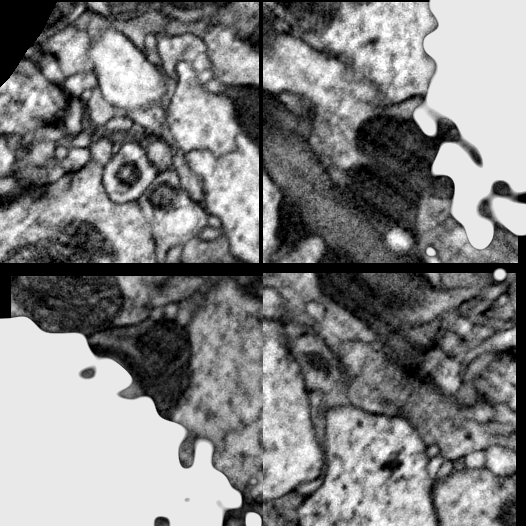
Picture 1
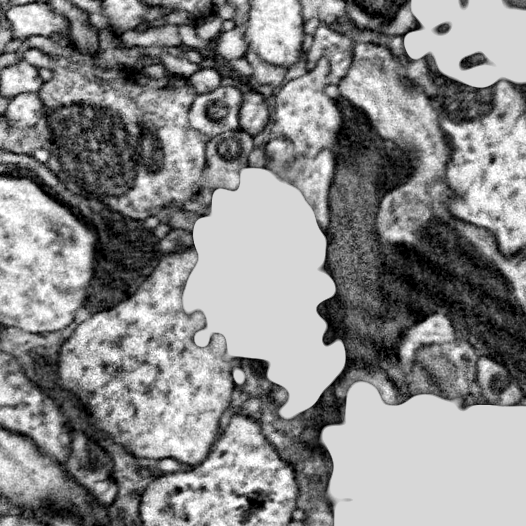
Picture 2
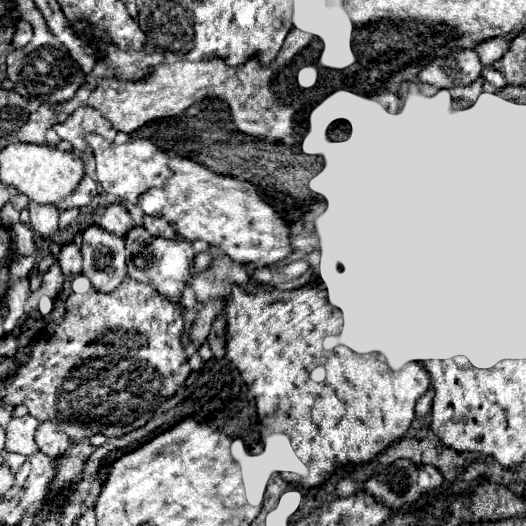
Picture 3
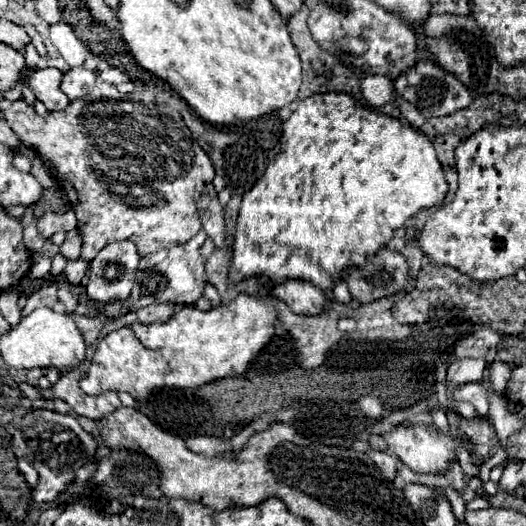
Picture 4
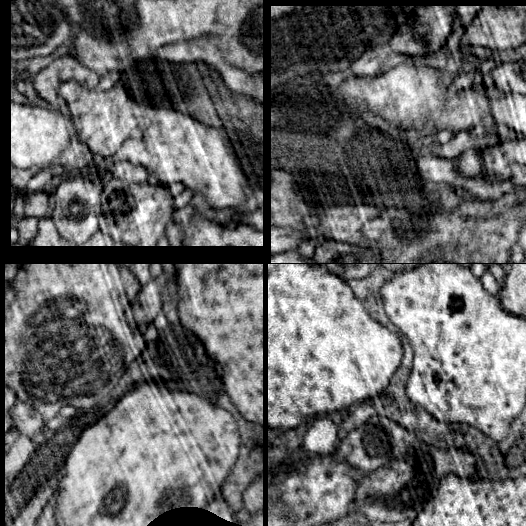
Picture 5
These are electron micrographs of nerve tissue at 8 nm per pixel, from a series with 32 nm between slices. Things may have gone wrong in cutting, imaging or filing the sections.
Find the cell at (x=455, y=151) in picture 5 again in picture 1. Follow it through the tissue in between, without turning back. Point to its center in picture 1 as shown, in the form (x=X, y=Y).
(x=461, y=326)

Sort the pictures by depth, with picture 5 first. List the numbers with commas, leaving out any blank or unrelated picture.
5, 4, 1, 3, 2

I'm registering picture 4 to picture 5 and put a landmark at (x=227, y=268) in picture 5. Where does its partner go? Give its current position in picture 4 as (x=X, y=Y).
(x=273, y=256)

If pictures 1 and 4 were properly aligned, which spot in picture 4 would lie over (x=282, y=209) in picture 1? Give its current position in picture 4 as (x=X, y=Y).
(x=253, y=365)

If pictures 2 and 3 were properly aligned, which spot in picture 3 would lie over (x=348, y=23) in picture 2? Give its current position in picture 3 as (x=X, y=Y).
(x=64, y=105)

